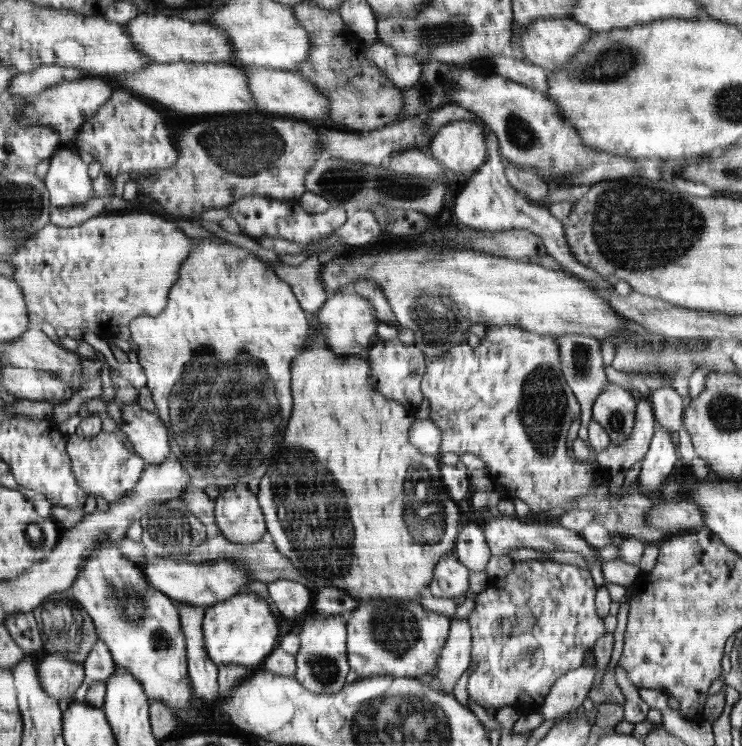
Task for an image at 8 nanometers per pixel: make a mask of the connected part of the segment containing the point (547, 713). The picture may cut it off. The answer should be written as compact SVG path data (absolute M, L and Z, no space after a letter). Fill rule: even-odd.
M582 666L560 676L546 694L544 705L538 714L545 720L564 720L578 714L582 710L583 702L589 698L588 692L594 686L596 673L592 666Z

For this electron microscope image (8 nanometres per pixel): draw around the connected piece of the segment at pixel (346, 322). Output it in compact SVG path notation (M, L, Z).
M339 293L328 297L324 305L317 312L315 318L316 329L320 330L331 345L332 352L343 354L356 354L360 357L367 356L369 348L375 341L376 329L379 321L376 312L368 301L357 294Z

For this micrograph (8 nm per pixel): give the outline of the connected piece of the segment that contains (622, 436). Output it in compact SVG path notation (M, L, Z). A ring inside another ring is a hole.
M608 383L592 405L593 420L596 420L610 435L611 443L624 443L634 427L636 399L629 389L619 384Z

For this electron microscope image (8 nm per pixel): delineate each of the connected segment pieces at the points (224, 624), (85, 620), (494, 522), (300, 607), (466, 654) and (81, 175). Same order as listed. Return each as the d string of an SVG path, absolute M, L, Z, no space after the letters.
M242 592L205 610L202 635L203 650L217 668L241 665L259 669L278 644L278 622L264 598Z
M72 589L54 592L41 606L34 608L33 615L41 628L42 652L49 655L58 655L83 665L87 655L99 641L93 620L82 603L74 598Z
M510 516L508 518L492 518L484 523L483 532L486 534L487 543L491 547L491 555L502 556L509 554L511 549L517 548L534 548L544 551L574 551L580 553L588 561L588 570L594 577L596 584L605 584L602 574L602 561L598 550L594 549L584 538L573 530L566 529L562 525L554 526L548 524L535 524L525 518Z
M276 580L267 584L270 600L278 607L282 617L302 619L309 614L313 592L300 581Z
M451 618L450 635L447 637L445 647L440 652L440 657L437 662L438 674L434 678L438 678L442 685L442 692L448 692L452 695L454 686L460 680L462 674L469 670L471 664L471 628L468 620Z
M67 148L57 151L50 160L50 169L43 182L49 191L52 208L72 208L93 198L88 166L76 149L72 152Z

